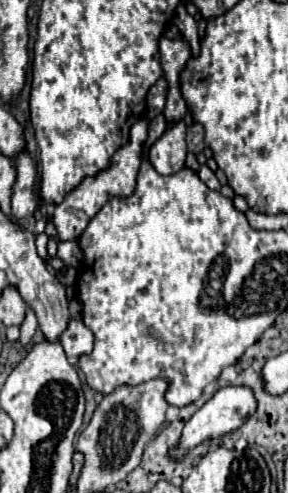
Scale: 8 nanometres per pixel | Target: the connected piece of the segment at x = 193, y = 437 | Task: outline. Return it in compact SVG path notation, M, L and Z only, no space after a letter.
M223 387L219 389L183 427L183 433L181 433L181 439L179 443L169 451L169 459L179 463L183 461L183 457L187 455L187 451L191 451L193 447L201 445L203 441L209 441L209 439L217 439L217 437L223 437L227 433L233 433L235 429L239 429L247 417L253 415L253 411L257 409L257 401L251 393L249 387Z

